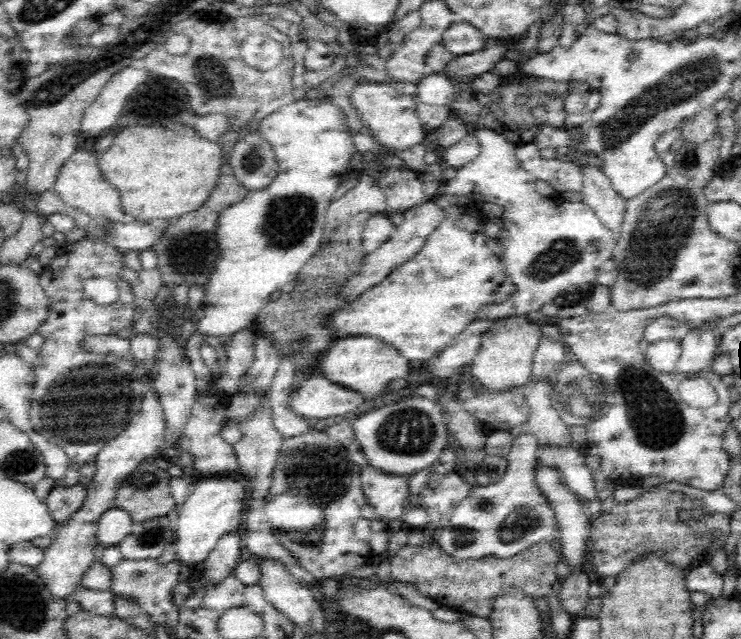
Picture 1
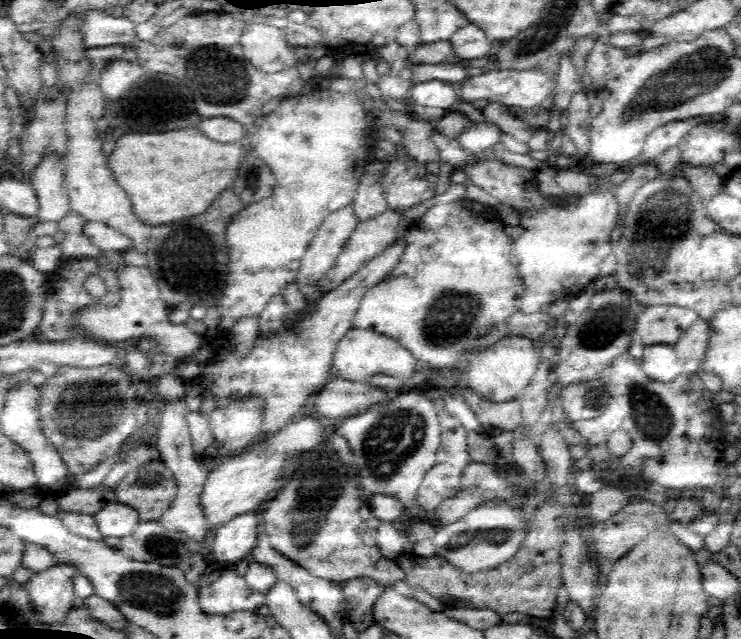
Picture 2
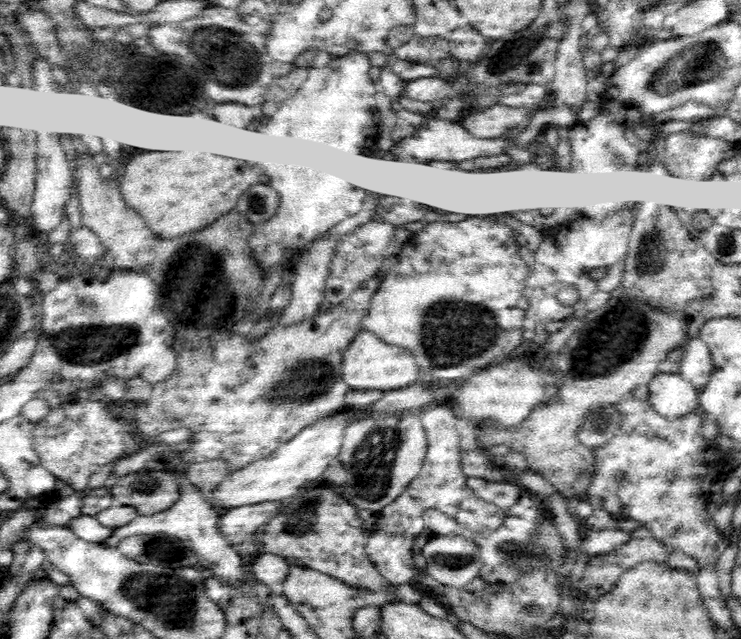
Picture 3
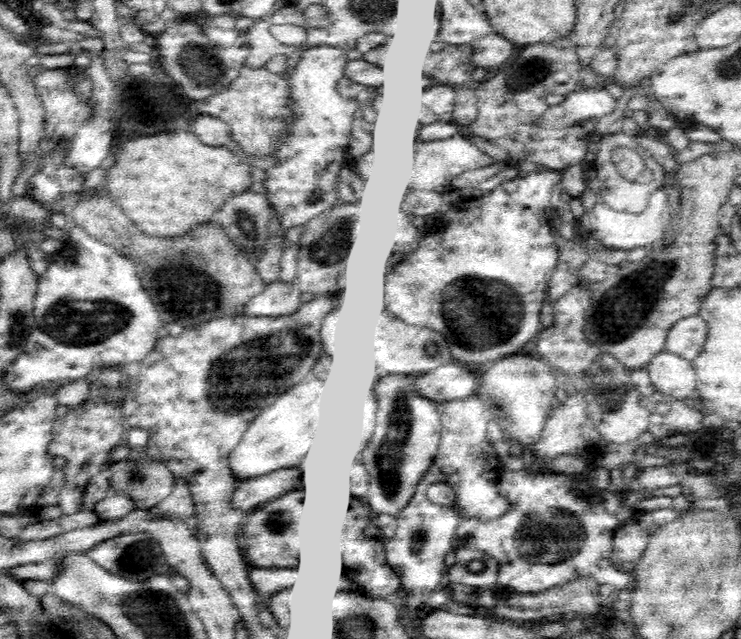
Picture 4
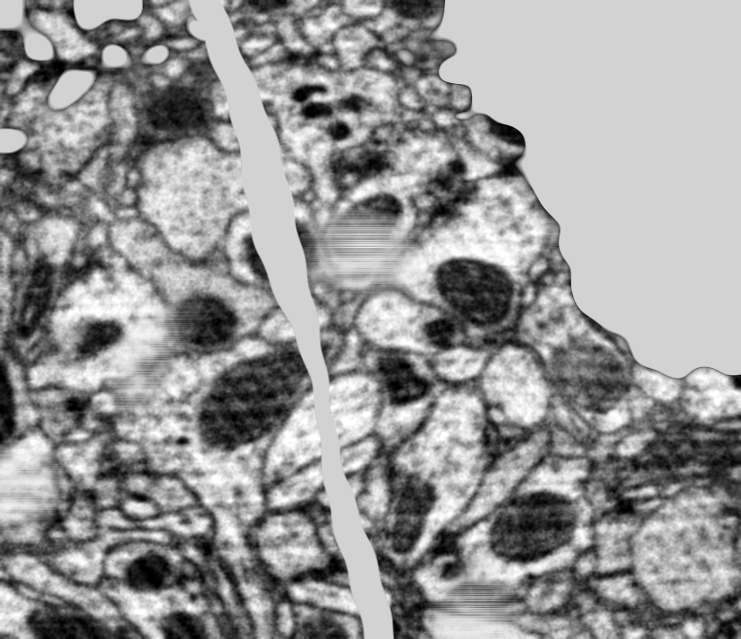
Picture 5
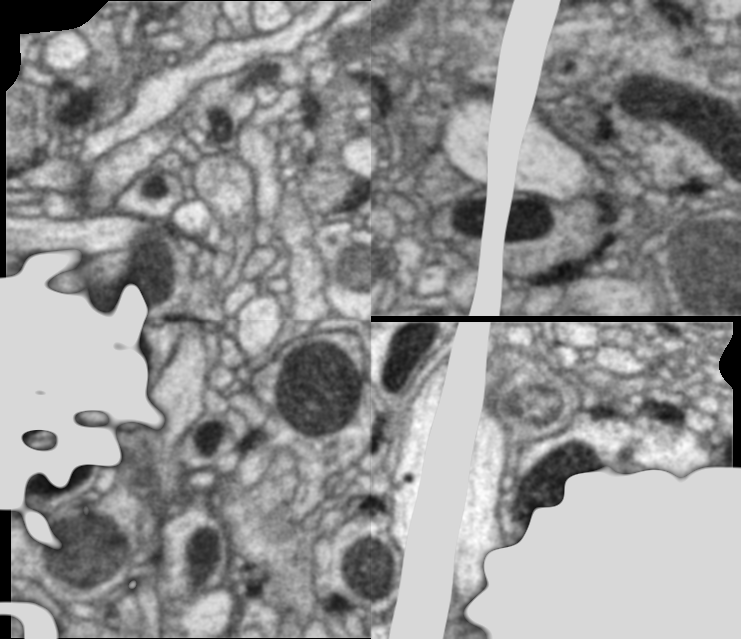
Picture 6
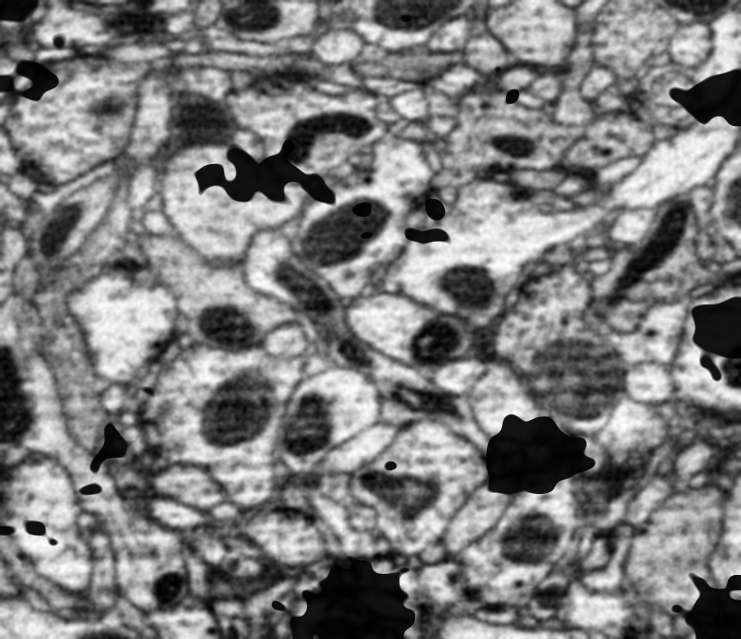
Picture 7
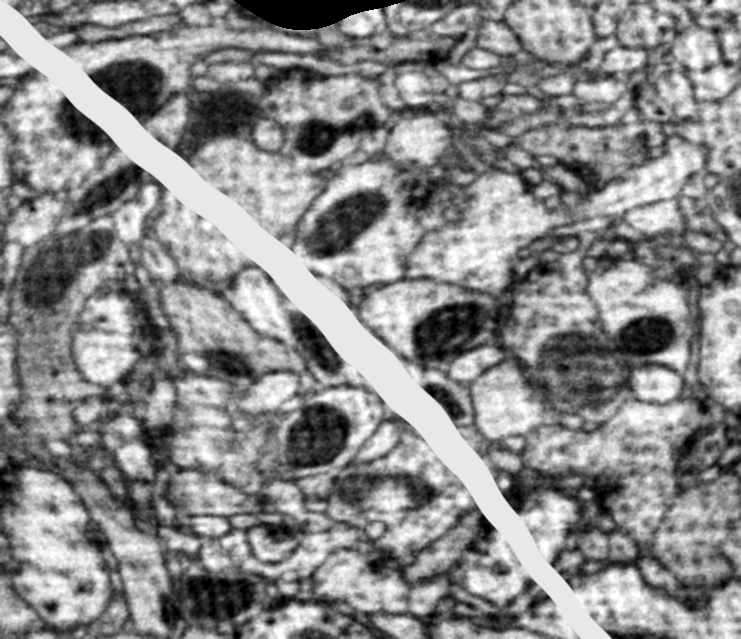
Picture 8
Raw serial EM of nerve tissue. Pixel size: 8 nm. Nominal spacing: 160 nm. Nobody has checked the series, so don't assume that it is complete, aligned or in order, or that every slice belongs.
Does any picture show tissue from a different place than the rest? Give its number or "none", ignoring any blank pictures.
6

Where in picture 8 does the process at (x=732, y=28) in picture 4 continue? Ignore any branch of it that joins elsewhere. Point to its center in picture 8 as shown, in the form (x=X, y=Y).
(x=695, y=49)

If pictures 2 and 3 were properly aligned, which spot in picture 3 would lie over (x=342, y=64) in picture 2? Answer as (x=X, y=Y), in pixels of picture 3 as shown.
(x=344, y=56)

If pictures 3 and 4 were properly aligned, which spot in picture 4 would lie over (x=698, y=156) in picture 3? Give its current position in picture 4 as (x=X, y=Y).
(x=721, y=161)

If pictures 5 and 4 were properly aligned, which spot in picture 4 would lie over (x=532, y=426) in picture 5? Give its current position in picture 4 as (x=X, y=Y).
(x=536, y=442)

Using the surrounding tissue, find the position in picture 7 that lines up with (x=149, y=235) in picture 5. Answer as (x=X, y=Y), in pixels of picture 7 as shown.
(x=161, y=232)

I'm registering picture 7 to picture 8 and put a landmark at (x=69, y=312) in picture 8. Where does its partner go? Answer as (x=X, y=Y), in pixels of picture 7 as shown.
(x=88, y=304)

